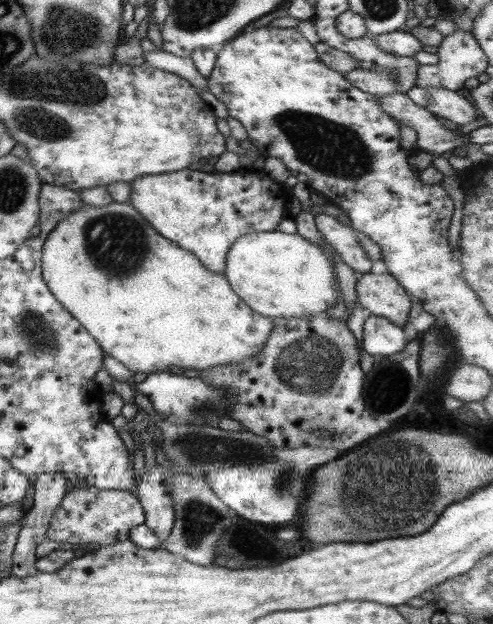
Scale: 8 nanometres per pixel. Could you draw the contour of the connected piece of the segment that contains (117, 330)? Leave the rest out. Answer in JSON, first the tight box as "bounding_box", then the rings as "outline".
{"bounding_box":[41,202,273,373],"outline":[[[112,202],[102,207],[92,207],[83,204],[76,212],[71,213],[62,221],[56,224],[54,230],[50,231],[47,239],[44,241],[41,256],[41,278],[50,290],[50,293],[56,298],[56,301],[78,323],[88,332],[88,335],[101,347],[106,355],[113,357],[122,363],[128,371],[132,373],[156,373],[157,371],[186,371],[186,369],[196,369],[196,371],[207,371],[217,365],[228,365],[229,363],[238,363],[247,357],[254,357],[262,346],[266,343],[268,336],[273,328],[271,317],[264,317],[254,310],[251,310],[233,291],[227,279],[218,272],[206,269],[202,262],[194,257],[189,251],[180,249],[174,242],[167,241],[152,229],[145,219],[127,202]]]}

